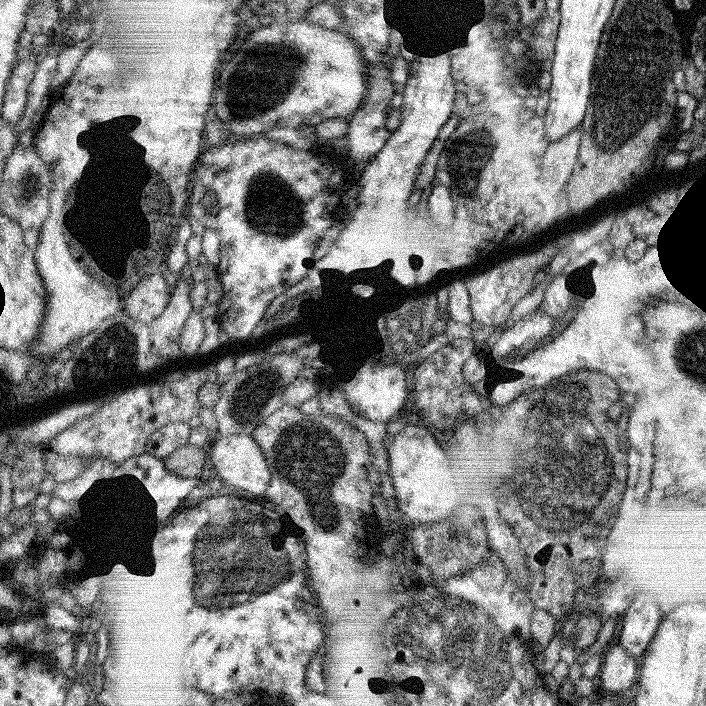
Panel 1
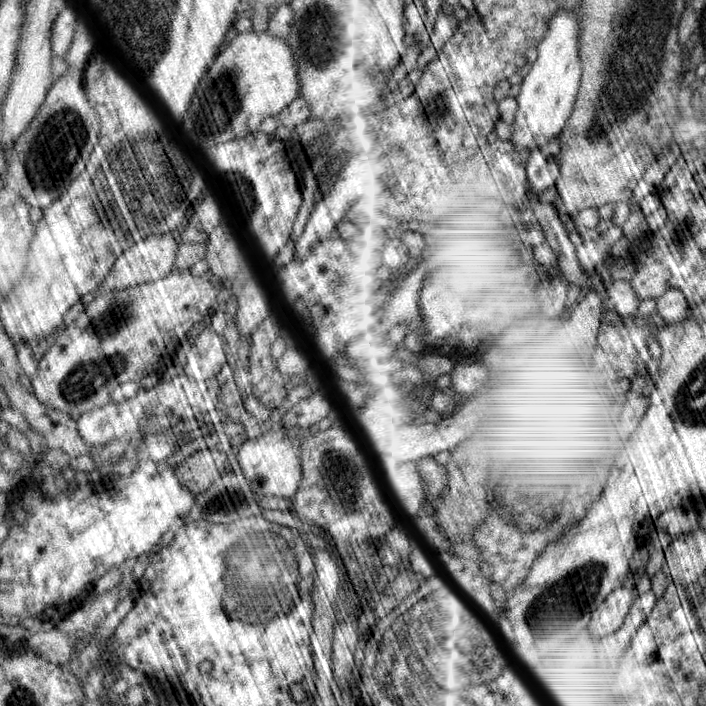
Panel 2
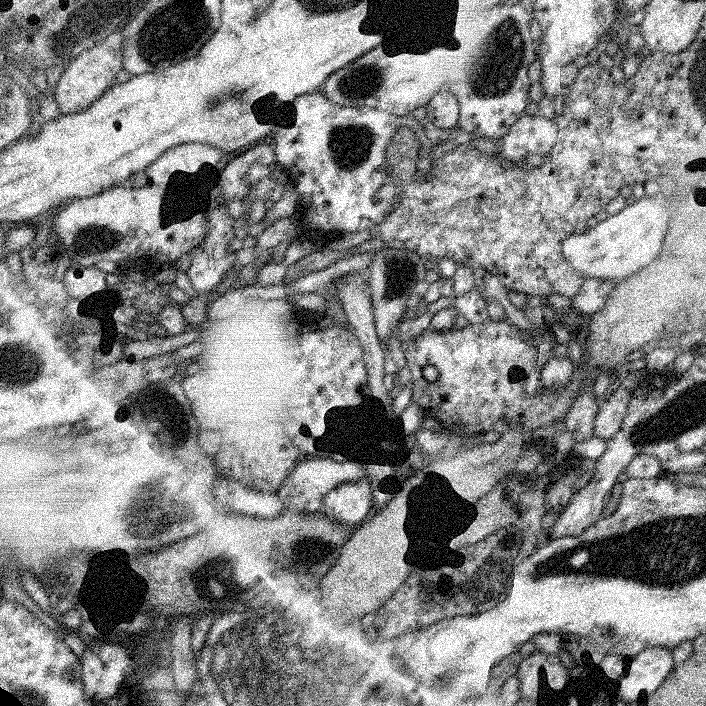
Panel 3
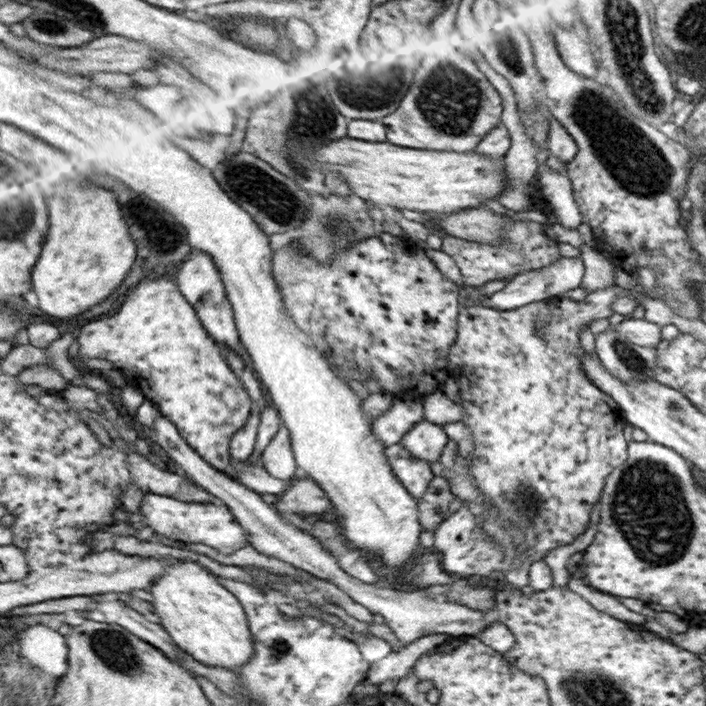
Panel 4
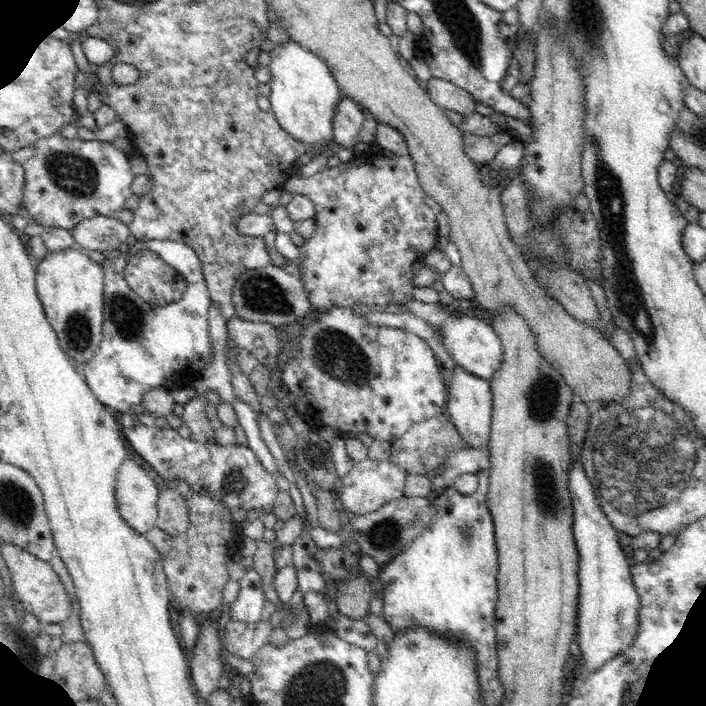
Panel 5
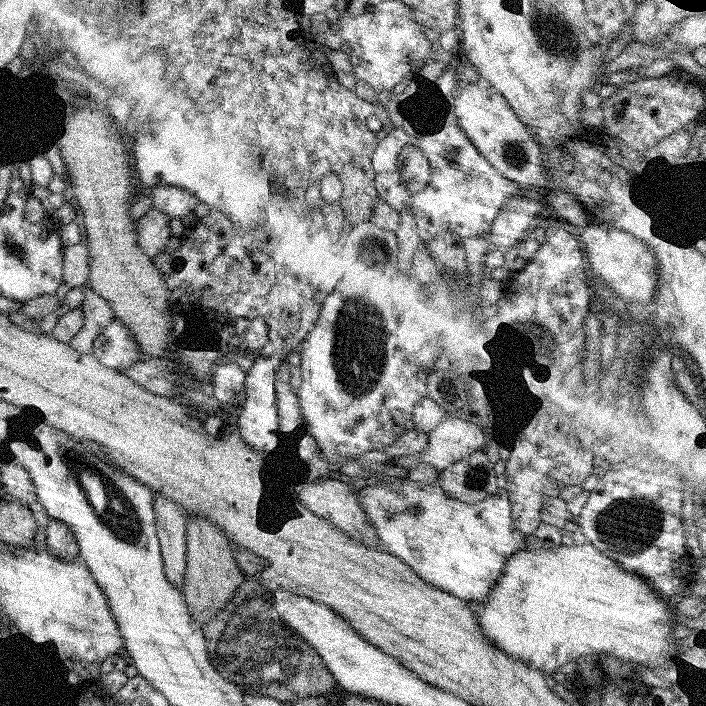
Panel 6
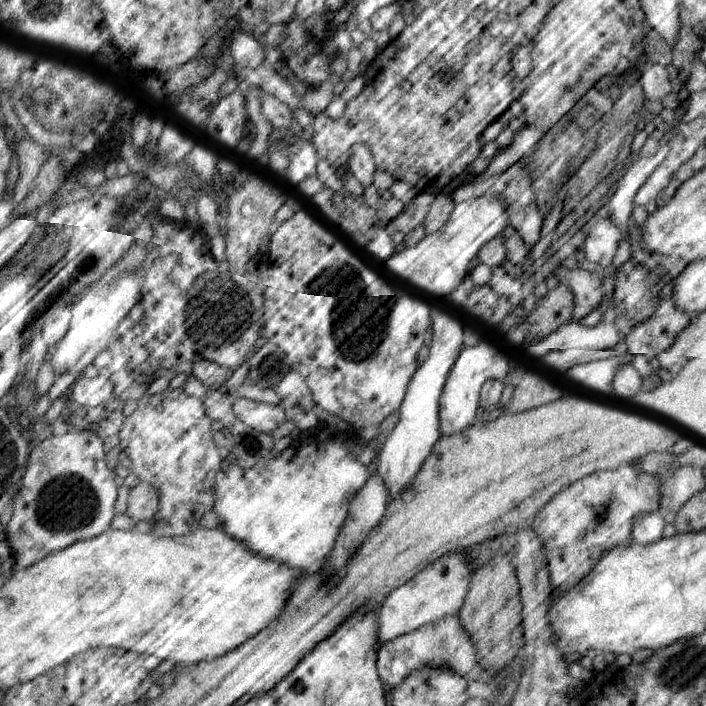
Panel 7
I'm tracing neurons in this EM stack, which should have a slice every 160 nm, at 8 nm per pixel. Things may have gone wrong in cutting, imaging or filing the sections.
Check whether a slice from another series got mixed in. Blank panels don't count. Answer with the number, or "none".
4

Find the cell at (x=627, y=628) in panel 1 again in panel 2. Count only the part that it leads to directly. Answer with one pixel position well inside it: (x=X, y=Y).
(x=607, y=620)

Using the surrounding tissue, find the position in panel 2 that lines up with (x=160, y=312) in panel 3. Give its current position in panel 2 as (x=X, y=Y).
(x=185, y=402)

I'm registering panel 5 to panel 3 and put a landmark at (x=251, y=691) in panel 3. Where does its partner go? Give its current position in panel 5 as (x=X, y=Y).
(x=661, y=484)

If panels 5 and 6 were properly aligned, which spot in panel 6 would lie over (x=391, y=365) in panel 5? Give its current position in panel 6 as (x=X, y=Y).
(x=330, y=398)

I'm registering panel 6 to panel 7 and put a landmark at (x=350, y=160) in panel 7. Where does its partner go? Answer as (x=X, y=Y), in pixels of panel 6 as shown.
(x=347, y=154)

